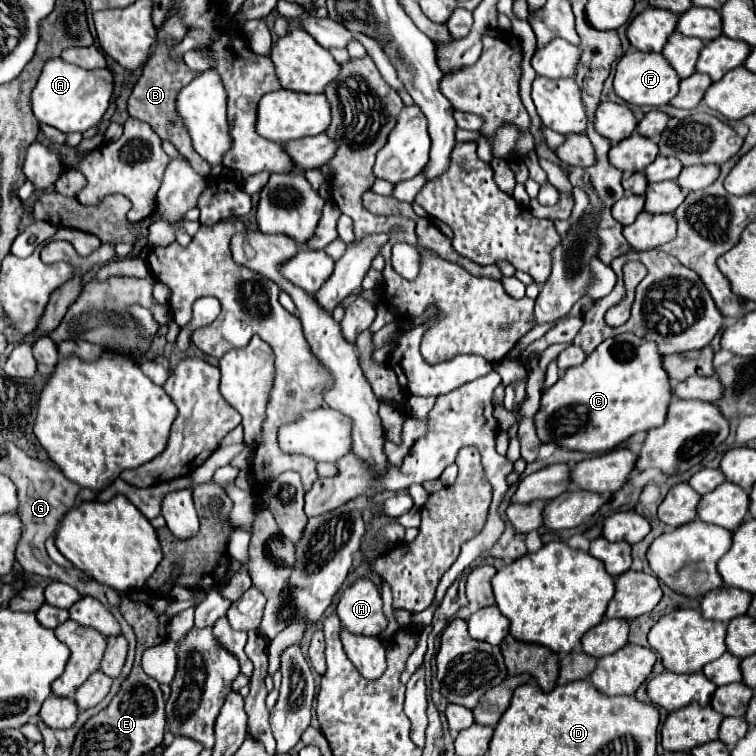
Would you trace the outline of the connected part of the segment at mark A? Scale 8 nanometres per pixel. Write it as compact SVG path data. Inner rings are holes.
M50 58L44 64L44 70L32 90L30 104L34 116L48 126L58 128L60 132L86 132L96 126L104 112L110 106L110 98L114 92L114 76L108 68L102 70L84 70L80 66L68 64L60 58Z

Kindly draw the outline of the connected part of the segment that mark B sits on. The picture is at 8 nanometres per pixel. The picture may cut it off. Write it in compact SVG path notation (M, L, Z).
M166 40L166 42L156 44L154 54L146 62L146 66L142 68L142 76L134 82L134 90L132 90L130 98L128 98L128 114L132 118L138 118L138 120L150 124L150 128L162 140L168 140L168 142L172 142L176 146L176 150L190 162L190 166L200 176L208 176L210 166L192 148L192 138L188 136L188 128L184 128L184 120L180 120L180 114L176 112L176 92L180 92L180 88L184 88L184 84L190 84L190 80L194 80L200 72L192 72L184 64L182 58L180 60L172 58L172 50L174 50L176 44L180 44L180 40Z

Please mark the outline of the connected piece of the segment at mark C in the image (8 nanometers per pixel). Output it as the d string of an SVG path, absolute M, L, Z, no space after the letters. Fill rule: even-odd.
M620 334L604 340L580 366L572 366L564 376L542 394L536 414L536 430L542 442L554 442L568 450L608 452L640 430L652 430L664 424L668 404L672 400L670 378L662 368L662 356L656 344L634 334Z

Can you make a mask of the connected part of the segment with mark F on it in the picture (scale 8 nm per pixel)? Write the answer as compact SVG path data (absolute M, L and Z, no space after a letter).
M630 52L624 54L618 64L616 64L616 74L614 74L614 90L616 94L636 106L664 106L668 104L676 94L678 94L678 84L680 76L676 76L676 70L664 60L662 54L648 54L648 52Z

